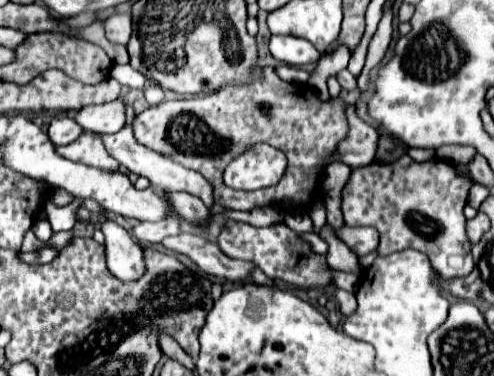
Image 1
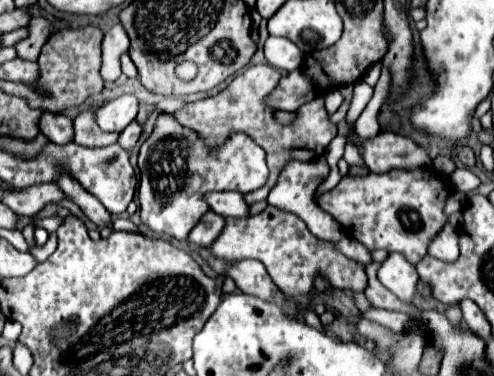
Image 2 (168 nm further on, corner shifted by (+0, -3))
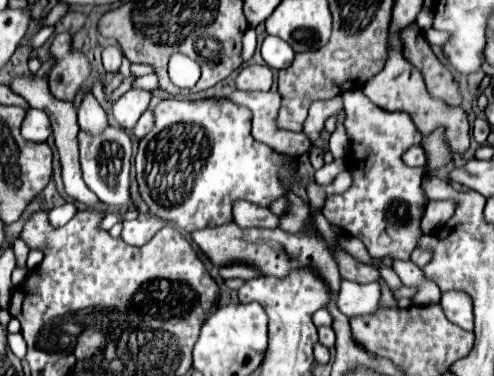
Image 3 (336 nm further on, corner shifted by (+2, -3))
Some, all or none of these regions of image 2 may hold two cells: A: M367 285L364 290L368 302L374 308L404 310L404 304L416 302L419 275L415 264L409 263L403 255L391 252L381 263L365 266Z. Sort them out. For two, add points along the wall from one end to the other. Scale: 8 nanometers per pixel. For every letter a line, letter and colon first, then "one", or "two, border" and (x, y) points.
A: two, border (381, 263), (376, 271), (377, 279), (402, 301)

